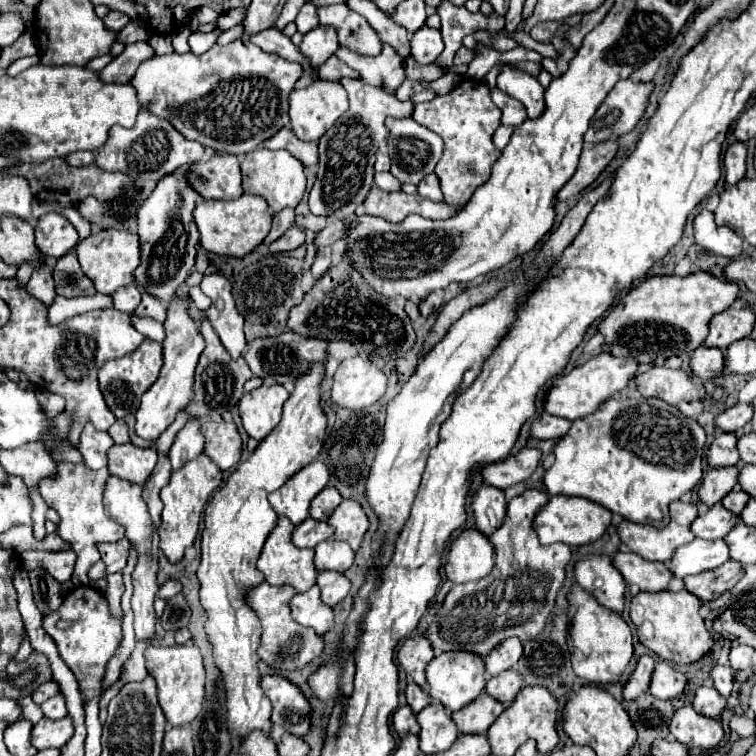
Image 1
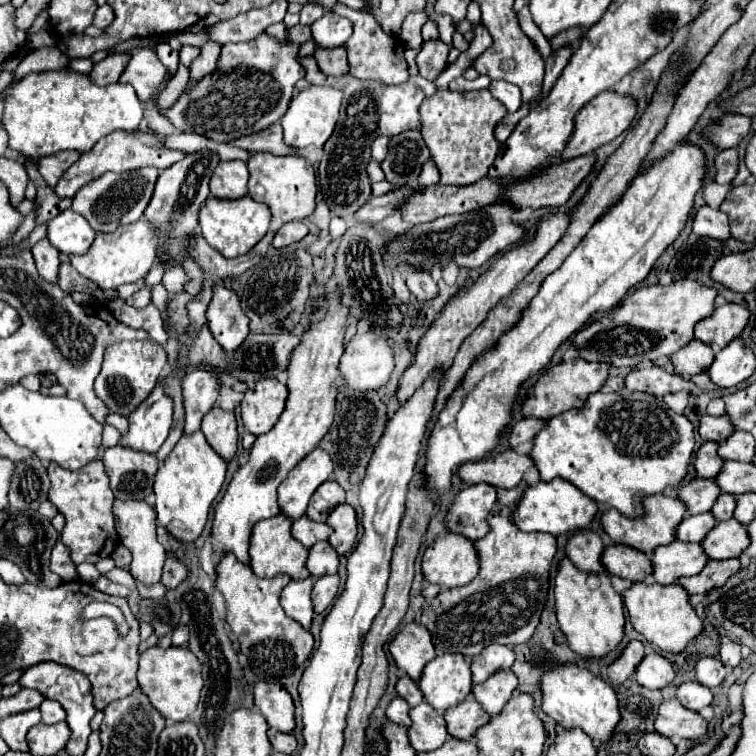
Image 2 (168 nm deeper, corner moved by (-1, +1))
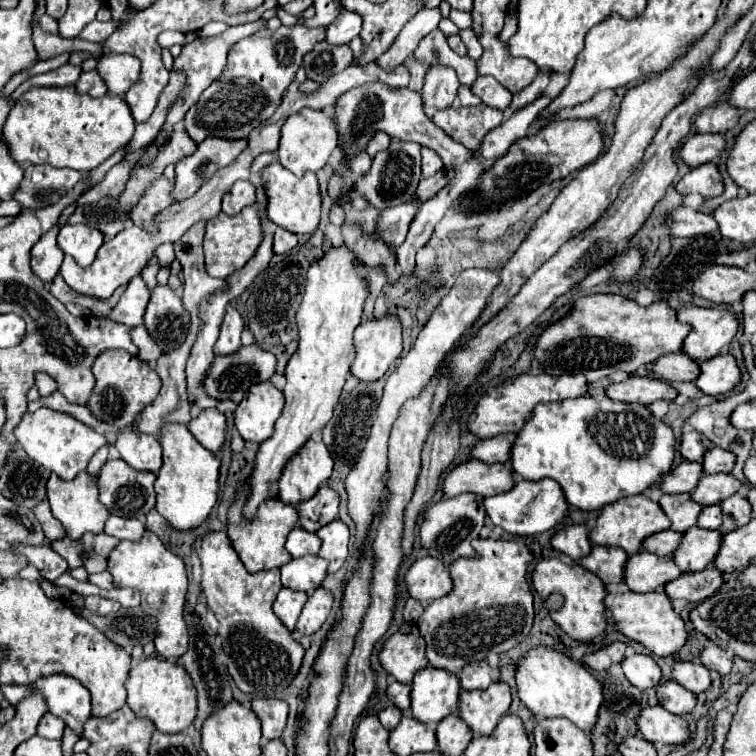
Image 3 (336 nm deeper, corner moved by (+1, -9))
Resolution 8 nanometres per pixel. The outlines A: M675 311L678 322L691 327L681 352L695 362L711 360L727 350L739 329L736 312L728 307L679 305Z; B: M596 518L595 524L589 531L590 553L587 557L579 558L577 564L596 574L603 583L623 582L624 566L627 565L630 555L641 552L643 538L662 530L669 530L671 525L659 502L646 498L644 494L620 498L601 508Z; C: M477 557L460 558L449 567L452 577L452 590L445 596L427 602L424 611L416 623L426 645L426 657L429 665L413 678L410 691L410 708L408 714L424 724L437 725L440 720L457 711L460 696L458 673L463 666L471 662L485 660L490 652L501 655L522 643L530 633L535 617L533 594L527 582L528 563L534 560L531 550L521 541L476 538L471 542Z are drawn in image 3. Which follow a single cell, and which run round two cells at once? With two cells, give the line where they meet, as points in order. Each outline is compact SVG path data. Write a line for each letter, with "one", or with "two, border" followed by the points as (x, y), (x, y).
A: one
B: two, border (591, 543), (615, 545), (620, 547), (628, 557)
C: two, border (429, 665), (445, 669), (456, 675)

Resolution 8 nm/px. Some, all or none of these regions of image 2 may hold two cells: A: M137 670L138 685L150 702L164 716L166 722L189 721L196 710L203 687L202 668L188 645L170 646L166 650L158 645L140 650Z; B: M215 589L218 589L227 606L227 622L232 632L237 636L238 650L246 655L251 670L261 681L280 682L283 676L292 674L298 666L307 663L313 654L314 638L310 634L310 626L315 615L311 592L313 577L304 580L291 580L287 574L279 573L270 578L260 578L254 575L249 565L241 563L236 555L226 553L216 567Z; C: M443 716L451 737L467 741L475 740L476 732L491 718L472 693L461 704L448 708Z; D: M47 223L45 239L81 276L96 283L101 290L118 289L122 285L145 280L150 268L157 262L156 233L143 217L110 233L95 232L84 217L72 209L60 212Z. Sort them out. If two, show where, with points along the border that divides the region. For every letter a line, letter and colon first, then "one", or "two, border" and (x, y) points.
A: one
B: two, border (291, 581), (281, 590), (278, 600), (279, 604), (285, 613), (309, 631)
C: one
D: two, border (96, 232), (84, 253), (71, 253), (66, 258)

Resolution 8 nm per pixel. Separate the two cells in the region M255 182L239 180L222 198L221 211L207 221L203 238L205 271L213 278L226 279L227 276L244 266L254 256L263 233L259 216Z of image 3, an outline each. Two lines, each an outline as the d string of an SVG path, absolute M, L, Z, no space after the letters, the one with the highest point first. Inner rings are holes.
M239 180L234 182L230 190L222 198L221 212L232 216L257 203L255 182Z
M258 205L244 207L236 215L225 212L217 214L215 218L207 221L205 236L203 238L203 253L205 254L205 271L213 278L226 279L227 276L244 266L254 256L263 233Z

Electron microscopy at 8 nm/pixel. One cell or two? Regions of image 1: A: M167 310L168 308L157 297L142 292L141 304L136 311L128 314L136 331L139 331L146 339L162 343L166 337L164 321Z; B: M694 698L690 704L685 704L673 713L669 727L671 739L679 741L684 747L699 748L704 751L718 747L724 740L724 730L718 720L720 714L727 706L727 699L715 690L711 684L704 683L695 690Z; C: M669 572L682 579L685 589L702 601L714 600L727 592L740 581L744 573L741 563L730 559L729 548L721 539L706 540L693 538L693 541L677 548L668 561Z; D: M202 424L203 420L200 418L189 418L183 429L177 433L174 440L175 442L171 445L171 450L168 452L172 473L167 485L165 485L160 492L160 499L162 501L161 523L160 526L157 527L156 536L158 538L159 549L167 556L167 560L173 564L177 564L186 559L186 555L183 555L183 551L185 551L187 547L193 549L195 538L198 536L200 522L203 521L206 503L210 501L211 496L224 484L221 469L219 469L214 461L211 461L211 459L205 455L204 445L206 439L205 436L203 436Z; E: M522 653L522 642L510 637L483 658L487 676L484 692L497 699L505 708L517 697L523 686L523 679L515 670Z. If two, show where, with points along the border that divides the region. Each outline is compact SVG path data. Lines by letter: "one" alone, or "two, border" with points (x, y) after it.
A: two, border (134, 312), (150, 316), (163, 323)
B: two, border (691, 703), (692, 707), (701, 714), (717, 718)
C: two, border (729, 559), (715, 568), (689, 574), (682, 579)
D: two, border (203, 452), (187, 460), (172, 470)
E: two, border (514, 669), (507, 669), (487, 677)

